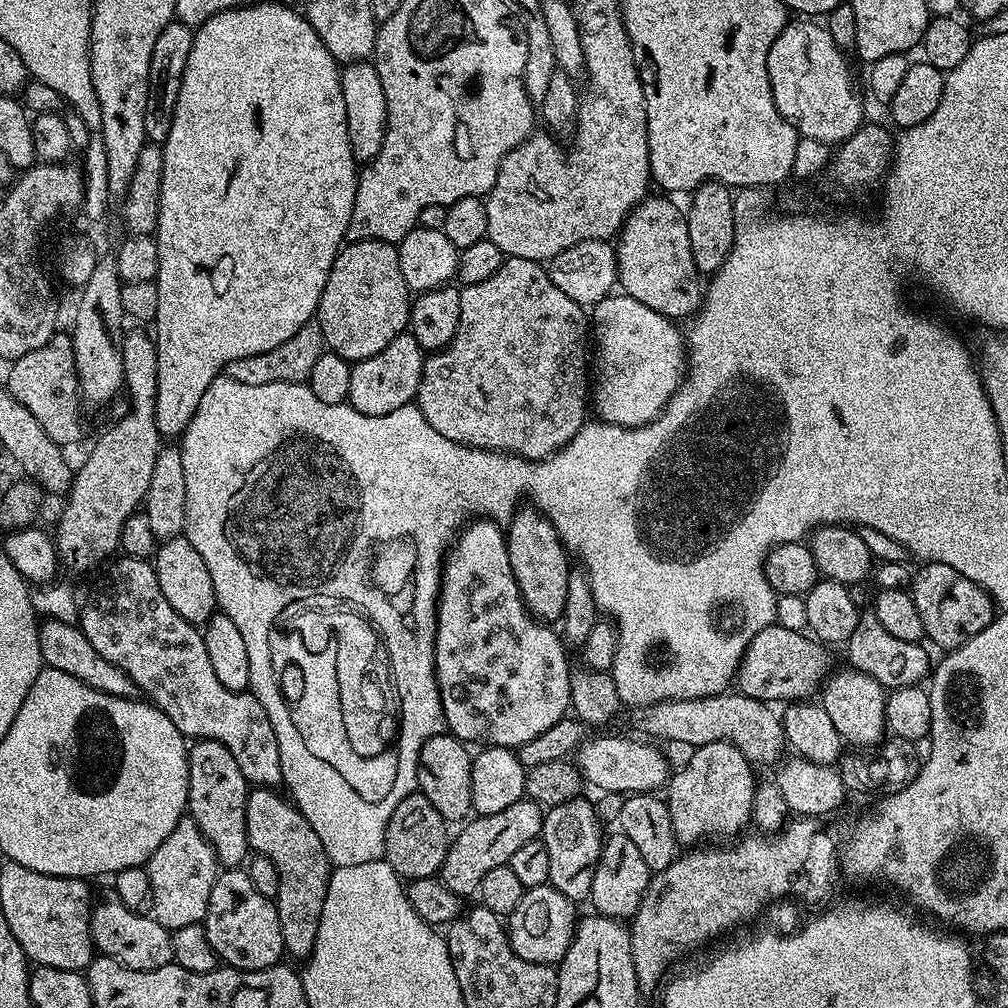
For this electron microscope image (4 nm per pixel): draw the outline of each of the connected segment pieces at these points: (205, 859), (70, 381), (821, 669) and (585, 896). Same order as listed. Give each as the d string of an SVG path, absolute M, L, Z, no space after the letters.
M187 814L182 817L178 826L174 826L174 830L170 830L170 834L162 842L162 846L158 846L158 850L154 850L146 867L152 887L150 912L158 922L162 922L162 926L166 926L169 930L175 930L203 921L206 910L210 906L210 890L214 890L218 865L212 843L204 837L202 830L198 830L198 822L194 822L192 817Z
M64 330L57 331L46 342L46 346L38 346L38 350L22 354L22 358L11 361L9 368L12 369L6 378L7 388L18 402L38 418L46 434L61 446L78 443L84 436L84 420L80 417L82 397L80 380L76 377L71 335Z
M771 624L752 636L736 671L735 683L743 696L765 702L795 702L815 697L815 692L817 695L821 691L830 672L829 649L811 635L799 636L794 629L783 628L782 624Z
M584 799L571 800L543 813L542 839L546 854L552 856L552 873L548 876L548 884L573 902L587 901L591 897L592 871L596 869L605 842L605 837L600 836L600 820L591 802Z

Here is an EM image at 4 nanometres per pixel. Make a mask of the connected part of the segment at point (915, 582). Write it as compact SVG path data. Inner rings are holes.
M924 566L912 577L910 585L912 601L918 606L922 618L924 635L933 640L943 650L951 650L970 642L974 634L986 630L994 619L994 605L991 596L982 586L970 582L970 578L959 576L951 570L941 570L936 566Z

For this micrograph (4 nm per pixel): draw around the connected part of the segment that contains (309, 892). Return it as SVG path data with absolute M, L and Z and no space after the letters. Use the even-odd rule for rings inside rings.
M256 786L249 791L246 802L246 834L248 847L253 853L263 854L274 862L274 870L278 870L278 894L274 897L278 922L282 930L284 947L287 955L306 958L314 950L314 942L318 938L318 922L322 914L322 902L326 902L326 890L330 865L326 850L322 850L322 841L314 834L314 826L306 822L306 818L296 808L291 799L279 796L279 791L263 786Z

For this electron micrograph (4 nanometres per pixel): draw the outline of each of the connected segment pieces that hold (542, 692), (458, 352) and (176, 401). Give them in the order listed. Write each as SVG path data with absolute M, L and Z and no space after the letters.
M491 518L473 519L457 535L446 553L440 578L440 595L436 606L436 681L444 711L444 723L451 735L457 736L465 742L477 740L477 745L480 746L518 750L523 744L530 742L530 738L538 738L538 734L550 730L550 726L554 726L569 715L572 703L570 698L570 678L572 677L570 663L568 664L568 656L564 653L566 645L563 639L558 635L557 629L555 632L552 628L555 627L537 620L524 604L522 594L518 590L518 582L514 578L514 570L510 570L510 554L508 553L505 529Z
M507 257L504 264L500 267L491 278L486 278L485 282L465 285L460 291L459 298L460 321L458 322L458 330L454 334L454 338L448 345L440 349L438 352L431 353L424 361L424 369L421 372L421 382L417 388L414 403L419 408L420 413L426 418L426 422L430 422L430 426L434 426L434 430L438 430L438 434L442 434L442 438L450 438L459 444L468 444L472 448L489 448L492 452L510 452L514 456L521 456L527 460L544 460L547 456L553 456L555 452L566 447L574 438L574 434L578 434L578 430L584 427L586 417L584 415L590 412L590 320L586 315L585 309L578 303L574 302L550 281L547 269L539 262L524 258Z
M249 2L245 8L231 8L225 12L214 14L205 24L195 29L192 37L190 58L186 58L186 70L182 74L182 90L178 90L178 102L174 106L174 122L170 122L170 134L162 146L164 153L164 165L160 171L162 174L162 190L160 191L160 205L158 206L158 222L154 233L156 249L158 250L158 270L154 281L158 290L158 310L154 321L154 327L156 327L154 339L156 341L156 353L158 354L156 425L161 437L164 438L168 438L168 436L183 437L198 410L198 402L202 402L202 394L206 394L206 386L210 386L210 382L214 382L217 376L223 373L227 364L238 358L250 358L254 354L266 354L266 350L274 350L274 346L282 346L282 342L286 342L286 338L294 338L294 334L298 334L298 330L302 330L302 326L310 323L315 317L316 307L320 304L322 290L326 286L326 278L330 278L330 270L334 266L336 256L339 254L348 234L348 227L352 221L352 211L354 210L354 198L356 197L358 162L352 153L348 127L346 126L346 101L342 98L342 82L340 81L341 65L330 54L330 50L326 50L322 38L318 38L314 26L310 26L307 16L301 14L297 9L296 12L292 8L287 8L284 4Z

